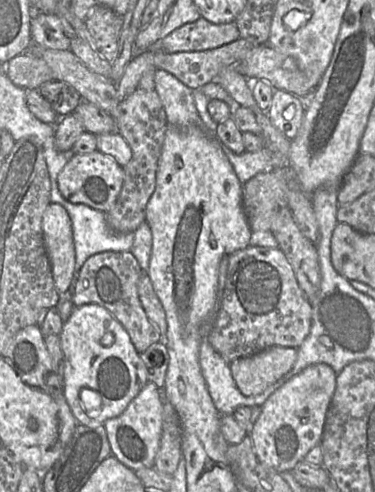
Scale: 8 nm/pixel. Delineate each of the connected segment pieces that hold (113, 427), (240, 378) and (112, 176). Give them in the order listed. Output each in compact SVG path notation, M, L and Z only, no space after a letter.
M147 382L124 412L104 423L111 455L133 471L154 467L162 433L162 390Z
M272 346L229 362L239 391L247 397L262 393L288 373L297 359L297 348Z
M98 150L87 154L74 154L57 178L61 195L73 204L84 204L101 212L108 212L121 192L124 168L116 160Z

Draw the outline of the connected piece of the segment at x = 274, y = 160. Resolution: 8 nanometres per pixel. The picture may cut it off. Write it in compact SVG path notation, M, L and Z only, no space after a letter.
M227 147L223 150L242 185L260 172L289 165L288 155L275 154L266 147L261 151L241 154L235 154Z

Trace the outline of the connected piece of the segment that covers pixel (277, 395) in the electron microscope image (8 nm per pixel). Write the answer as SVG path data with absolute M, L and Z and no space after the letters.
M325 363L312 364L291 377L261 405L258 419L249 428L249 437L258 461L278 473L291 471L311 448L320 444L328 408L336 387L337 373Z

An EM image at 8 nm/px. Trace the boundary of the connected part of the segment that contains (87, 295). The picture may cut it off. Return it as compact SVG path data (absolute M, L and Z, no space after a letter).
M102 252L89 257L80 268L70 299L75 307L97 304L106 308L128 332L139 354L161 341L161 334L147 317L138 295L138 282L145 273L129 252Z

